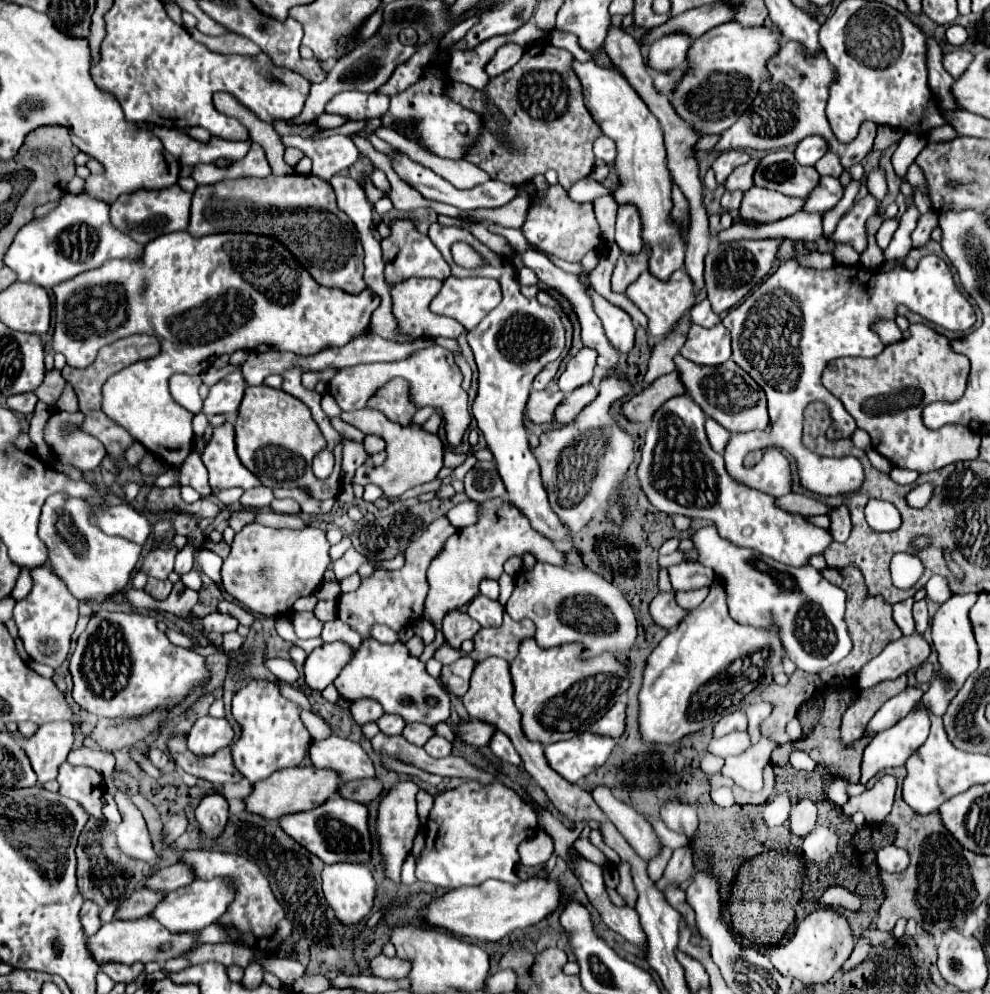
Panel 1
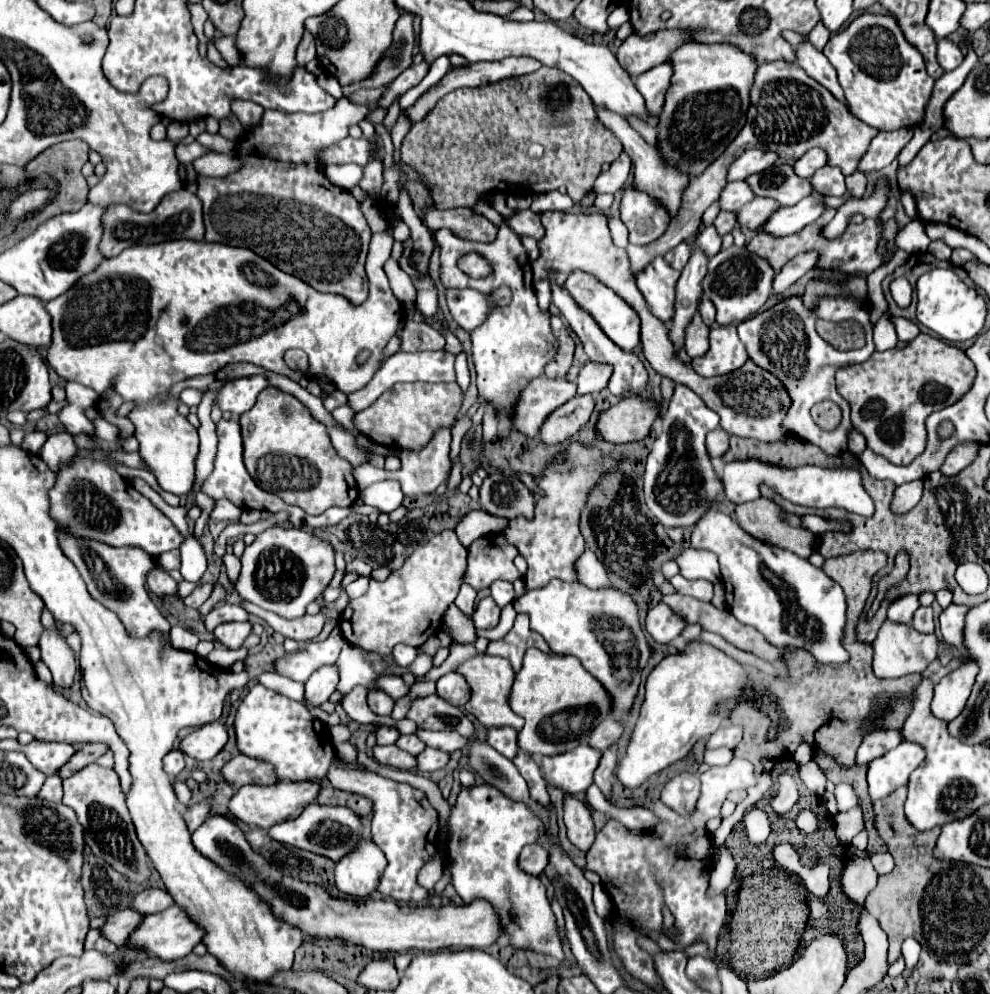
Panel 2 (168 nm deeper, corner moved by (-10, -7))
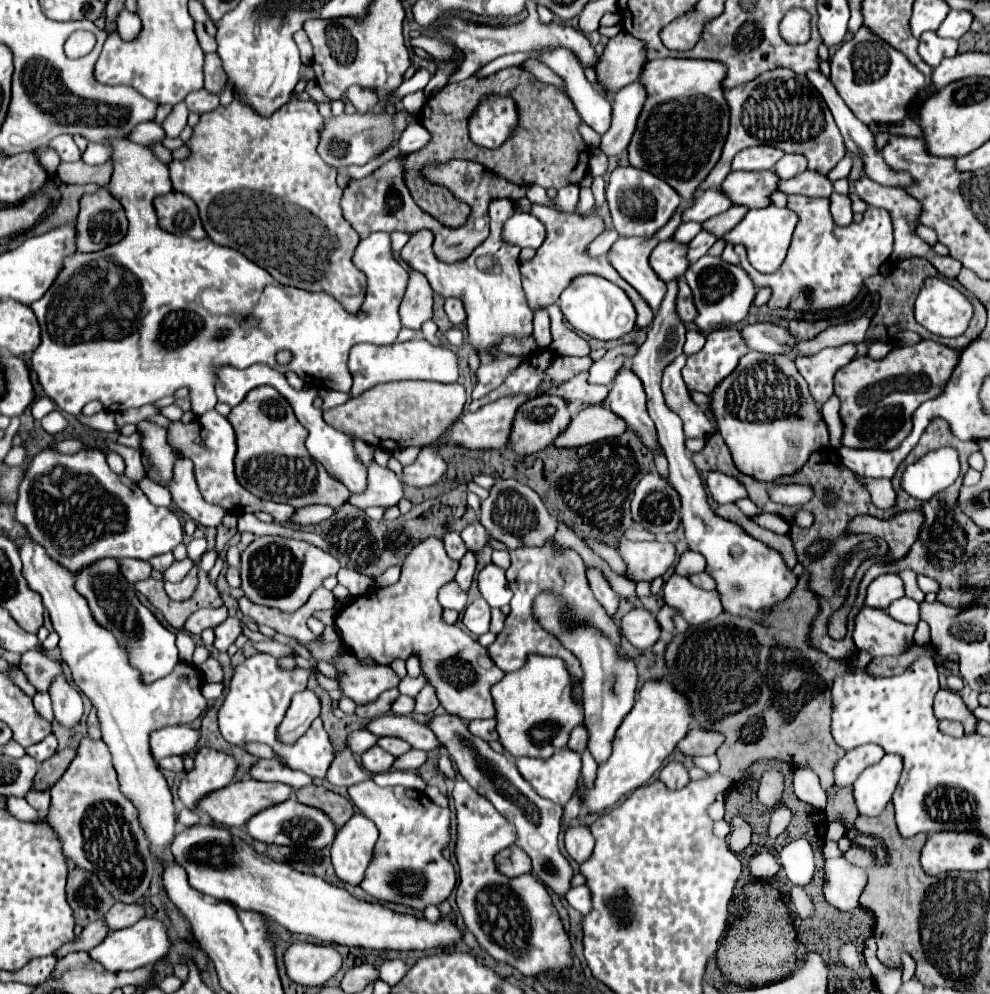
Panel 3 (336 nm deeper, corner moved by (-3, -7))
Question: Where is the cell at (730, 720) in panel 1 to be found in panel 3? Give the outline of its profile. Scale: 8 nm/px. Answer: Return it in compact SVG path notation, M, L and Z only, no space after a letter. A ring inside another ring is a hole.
M693 728L679 742L677 748L687 756L707 756L707 754L715 754L721 744L723 744L723 734L707 732L703 728Z

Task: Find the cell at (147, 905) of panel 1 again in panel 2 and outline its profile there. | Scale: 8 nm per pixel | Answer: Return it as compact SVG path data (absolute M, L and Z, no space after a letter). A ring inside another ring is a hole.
M126 908L122 912L116 912L114 916L106 918L106 924L100 928L102 936L110 942L114 942L116 946L122 946L126 942L126 938L130 936L130 932L134 932L134 928L142 922L142 916L138 916L138 912L134 912L132 908Z

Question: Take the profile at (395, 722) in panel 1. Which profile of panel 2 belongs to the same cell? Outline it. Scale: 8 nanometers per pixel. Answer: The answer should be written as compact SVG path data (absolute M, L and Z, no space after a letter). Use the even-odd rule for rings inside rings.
M380 726L376 730L376 744L378 746L384 746L384 744L394 744L398 740L398 730L396 728L390 728L390 726Z

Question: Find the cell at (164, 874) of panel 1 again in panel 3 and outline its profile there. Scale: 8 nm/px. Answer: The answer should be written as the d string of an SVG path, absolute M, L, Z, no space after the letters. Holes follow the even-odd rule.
M115 902L113 908L107 912L105 916L105 924L109 926L109 930L121 930L125 926L135 924L137 920L141 920L145 916L145 908L139 904L123 904L123 902Z

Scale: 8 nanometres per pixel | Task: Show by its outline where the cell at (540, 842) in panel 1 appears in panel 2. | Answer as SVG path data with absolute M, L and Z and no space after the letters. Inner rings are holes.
M538 844L524 846L522 852L520 852L520 856L518 856L518 866L526 874L532 874L532 876L542 874L542 870L546 868L546 864L548 864L548 852L544 848L538 848Z

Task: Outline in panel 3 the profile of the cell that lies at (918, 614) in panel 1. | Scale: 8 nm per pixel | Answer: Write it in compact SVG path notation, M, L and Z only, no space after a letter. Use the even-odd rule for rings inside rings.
M907 596L895 600L887 612L891 612L891 618L895 618L903 624L917 624L919 622L919 604Z

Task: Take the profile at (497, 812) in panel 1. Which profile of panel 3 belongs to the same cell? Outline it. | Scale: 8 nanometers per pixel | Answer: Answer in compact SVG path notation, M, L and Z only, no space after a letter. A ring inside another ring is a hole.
M465 780L455 782L453 800L457 810L457 906L467 930L495 960L511 964L525 976L567 968L571 964L569 934L551 904L547 888L533 874L509 878L495 868L495 854L515 844L515 830L511 824L507 824L493 804L479 796Z

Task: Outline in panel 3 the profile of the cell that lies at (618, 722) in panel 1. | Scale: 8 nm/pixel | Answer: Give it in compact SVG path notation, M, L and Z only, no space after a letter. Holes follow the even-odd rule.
M577 726L573 732L571 732L571 740L569 740L569 744L567 744L567 748L571 748L573 752L585 752L585 748L587 748L587 740L589 740L589 732L587 732L587 728L583 728L583 726Z

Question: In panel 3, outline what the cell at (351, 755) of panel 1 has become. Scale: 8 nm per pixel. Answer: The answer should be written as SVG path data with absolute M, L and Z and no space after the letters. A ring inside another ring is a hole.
M373 780L353 784L353 786L349 786L347 792L349 792L351 802L363 812L363 816L373 820L373 824L379 830L375 854L373 854L373 860L367 868L365 880L361 882L361 888L377 900L405 904L405 906L411 906L417 910L423 910L429 904L437 906L441 900L445 900L457 882L453 864L441 856L443 846L449 844L449 808L441 808L441 806L433 804L425 792L409 790L403 786L381 788Z

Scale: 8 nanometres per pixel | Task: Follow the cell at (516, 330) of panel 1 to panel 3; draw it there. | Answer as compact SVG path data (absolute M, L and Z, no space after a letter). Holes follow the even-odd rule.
M499 198L489 204L491 214L491 234L489 238L479 244L471 256L465 260L445 264L433 254L433 232L421 230L409 238L409 242L401 250L401 258L415 270L419 270L431 284L431 288L441 294L443 298L455 296L461 298L467 312L467 332L471 348L479 354L495 354L495 346L505 336L525 338L533 332L531 320L533 312L527 308L527 300L521 288L521 274L519 274L519 246L507 244L503 240L503 224L513 216L513 202L509 198ZM483 260L483 266L479 266Z

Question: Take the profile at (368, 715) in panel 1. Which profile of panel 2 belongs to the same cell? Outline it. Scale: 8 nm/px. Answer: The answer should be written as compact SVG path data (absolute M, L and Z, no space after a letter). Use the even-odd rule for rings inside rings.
M372 690L372 692L368 692L368 704L376 714L390 716L394 700L384 690Z

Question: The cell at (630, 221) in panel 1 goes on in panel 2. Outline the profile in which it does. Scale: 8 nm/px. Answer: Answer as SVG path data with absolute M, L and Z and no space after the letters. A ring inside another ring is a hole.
M634 184L624 186L620 212L620 218L630 232L630 244L650 244L652 240L658 240L670 224L668 210L650 194L636 190Z

